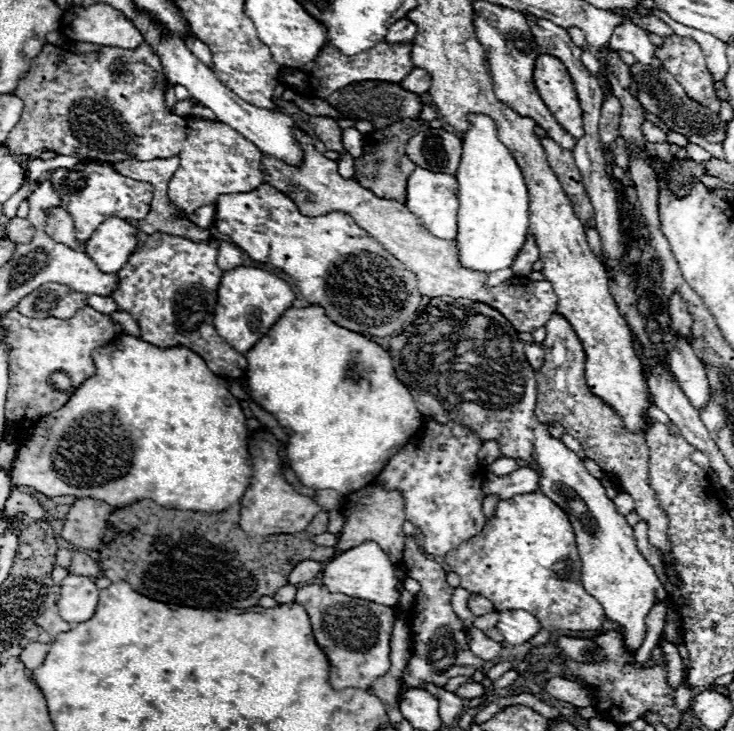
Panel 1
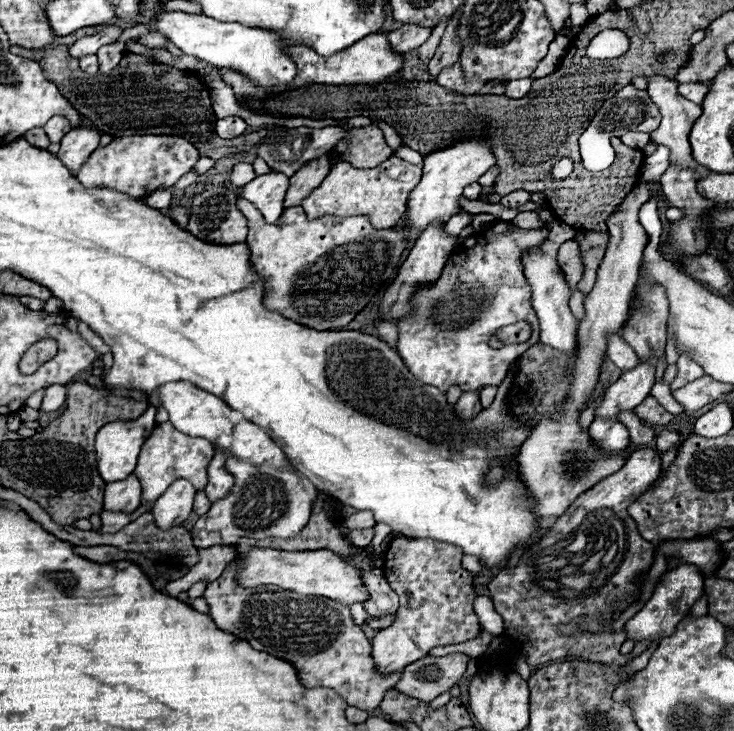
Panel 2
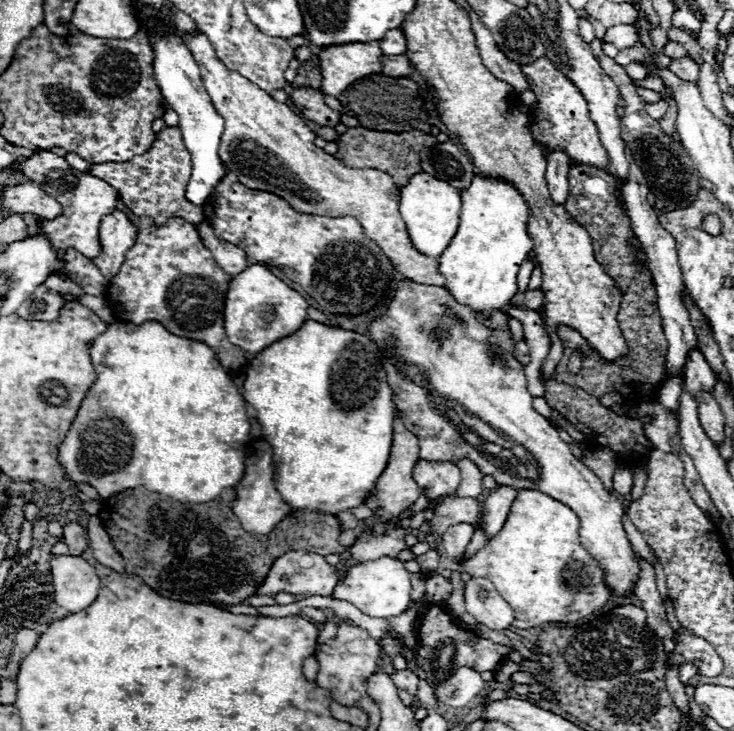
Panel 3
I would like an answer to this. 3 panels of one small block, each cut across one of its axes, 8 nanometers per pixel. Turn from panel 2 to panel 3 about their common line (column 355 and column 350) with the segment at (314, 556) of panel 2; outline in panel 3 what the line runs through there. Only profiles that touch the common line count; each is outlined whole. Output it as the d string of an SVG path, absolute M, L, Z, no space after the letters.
M378 558L374 562L362 562L352 566L346 578L334 588L334 598L354 604L366 616L390 618L402 614L408 608L410 590L410 574L406 572L404 562L398 558Z

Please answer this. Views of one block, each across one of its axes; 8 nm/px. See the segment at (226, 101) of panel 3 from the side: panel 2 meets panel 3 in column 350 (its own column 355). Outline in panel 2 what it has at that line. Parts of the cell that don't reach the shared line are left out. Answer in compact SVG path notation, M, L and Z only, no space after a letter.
M390 156L376 168L354 168L348 162L338 162L324 182L304 200L302 208L310 220L322 216L368 216L376 230L388 230L394 228L406 212L408 194L420 182L420 178L422 168L398 156Z

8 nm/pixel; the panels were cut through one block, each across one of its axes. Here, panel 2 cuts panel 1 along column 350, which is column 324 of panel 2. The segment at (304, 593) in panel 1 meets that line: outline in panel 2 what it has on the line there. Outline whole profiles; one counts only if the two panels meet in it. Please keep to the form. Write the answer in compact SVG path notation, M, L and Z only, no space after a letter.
M232 560L222 576L212 582L212 620L220 630L246 640L254 650L290 662L300 674L300 684L306 688L322 686L338 690L348 706L366 712L380 706L384 694L398 682L400 672L382 676L374 670L370 642L362 628L354 624L348 606L330 602L330 598L294 594L272 584L242 588L236 580L238 572L240 562Z

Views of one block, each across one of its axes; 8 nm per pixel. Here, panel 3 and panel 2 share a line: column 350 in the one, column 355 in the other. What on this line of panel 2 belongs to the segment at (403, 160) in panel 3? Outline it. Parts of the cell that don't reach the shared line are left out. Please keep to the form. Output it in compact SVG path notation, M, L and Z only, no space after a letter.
M376 124L364 128L352 128L346 136L330 150L328 162L350 162L354 168L374 168L390 158L394 150L386 144L382 130Z

